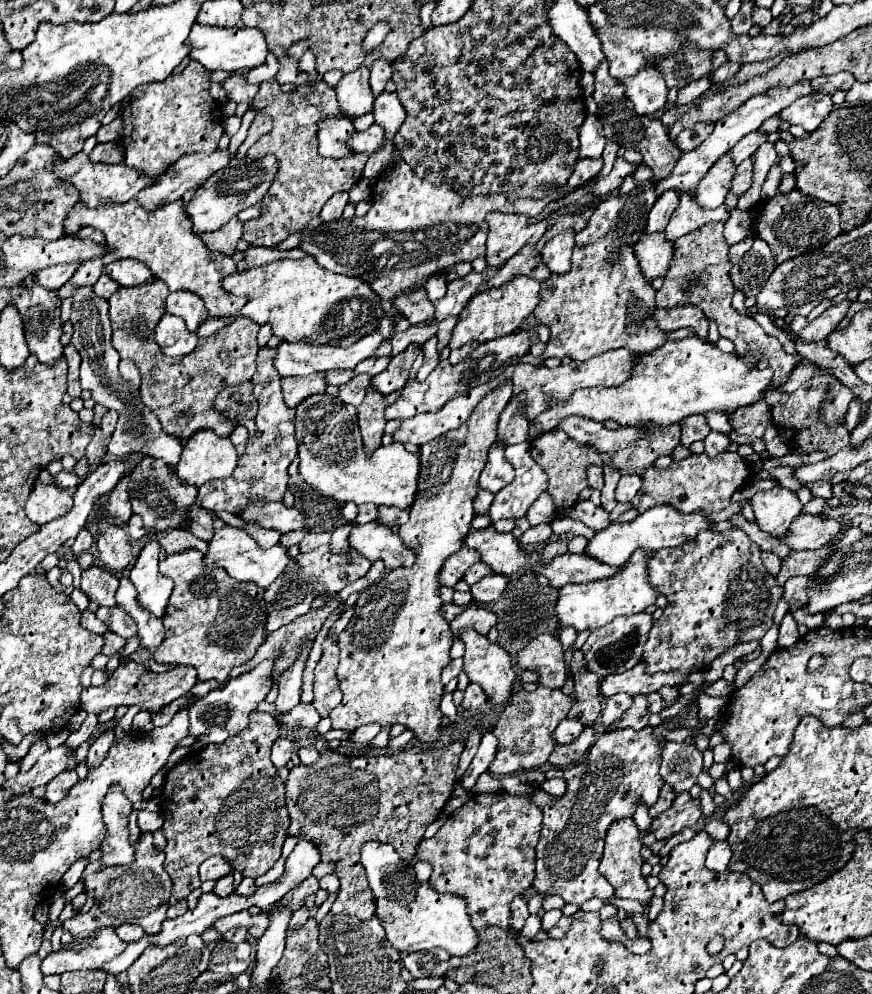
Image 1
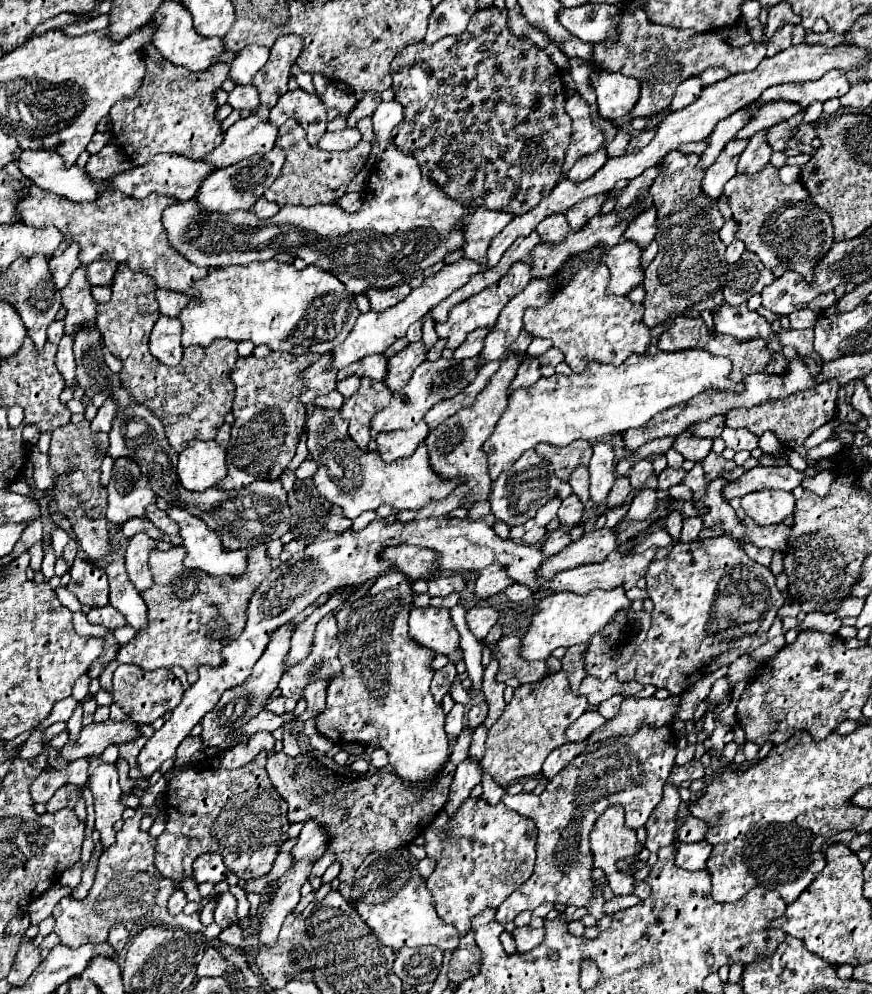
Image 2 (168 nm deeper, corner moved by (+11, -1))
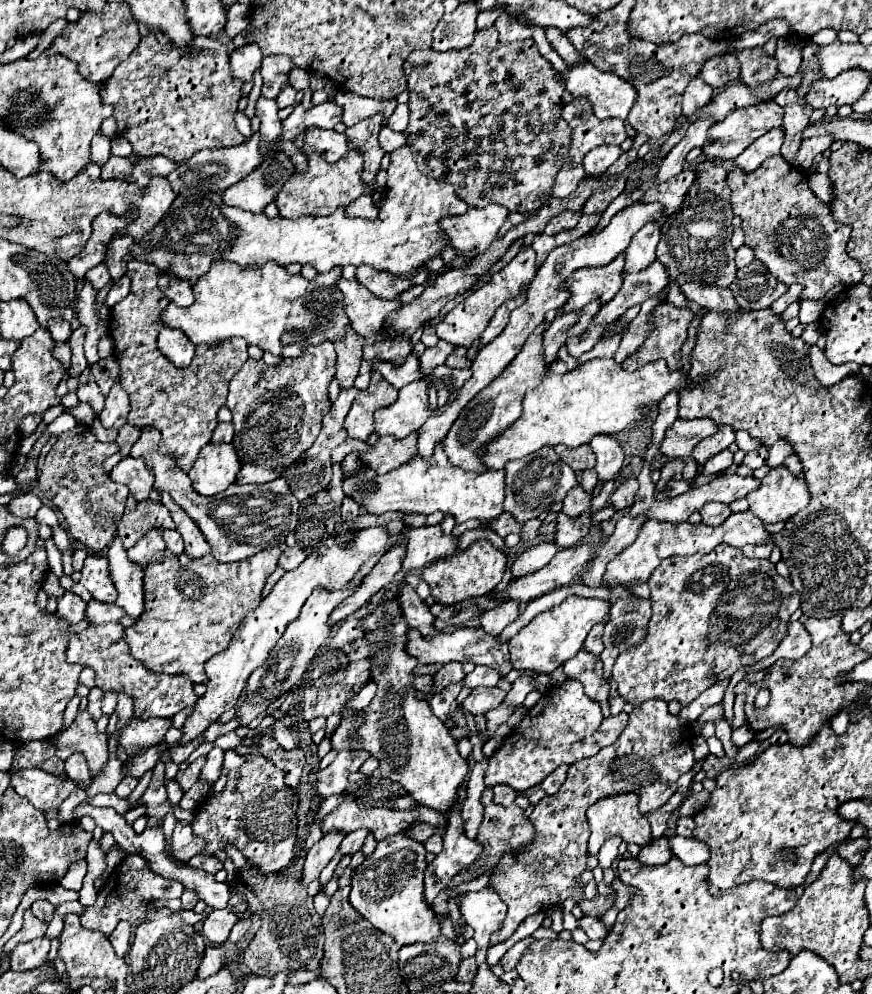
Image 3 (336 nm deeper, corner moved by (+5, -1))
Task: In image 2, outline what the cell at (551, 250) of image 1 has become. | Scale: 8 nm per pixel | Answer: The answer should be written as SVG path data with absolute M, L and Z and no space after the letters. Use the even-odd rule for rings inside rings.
M553 214L551 218L545 218L537 226L537 234L539 234L541 242L547 242L547 244L559 244L559 242L563 242L563 238L567 236L569 230L571 228L569 228L569 224L567 224L563 214Z

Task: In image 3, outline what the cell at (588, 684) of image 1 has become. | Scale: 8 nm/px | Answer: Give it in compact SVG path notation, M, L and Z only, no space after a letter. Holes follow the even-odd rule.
M605 622L597 624L597 626L589 632L589 636L587 636L587 640L585 640L585 650L593 652L595 656L599 656L599 654L603 652L603 640L601 640L601 636L603 636L603 626L605 626Z

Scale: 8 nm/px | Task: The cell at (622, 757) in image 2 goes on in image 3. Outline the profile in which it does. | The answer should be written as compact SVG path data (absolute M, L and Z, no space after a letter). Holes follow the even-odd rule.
M655 698L633 708L629 726L615 744L601 748L593 758L569 766L561 790L553 796L545 796L529 816L535 826L533 842L529 842L525 850L517 850L517 854L505 854L497 864L491 886L507 904L509 912L501 928L493 934L491 946L507 940L527 916L555 908L567 898L579 900L581 886L577 878L587 868L587 840L591 834L585 814L587 808L599 798L619 792L637 792L641 796L639 810L643 814L661 808L677 790L679 776L689 772L695 764L691 748L693 738L691 728L669 712L667 702Z

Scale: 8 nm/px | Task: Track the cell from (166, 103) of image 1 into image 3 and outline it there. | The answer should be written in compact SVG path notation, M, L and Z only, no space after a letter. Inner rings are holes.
M151 30L145 38L141 38L139 46L133 54L123 60L113 76L107 80L103 92L103 104L111 104L113 118L117 120L117 132L125 140L131 142L133 154L137 156L157 156L163 154L173 162L185 162L195 152L205 148L223 148L223 146L237 146L245 138L235 128L235 114L241 100L241 86L231 76L229 68L229 54L227 46L215 38L193 38L193 46L189 50L177 50L165 34L157 34Z

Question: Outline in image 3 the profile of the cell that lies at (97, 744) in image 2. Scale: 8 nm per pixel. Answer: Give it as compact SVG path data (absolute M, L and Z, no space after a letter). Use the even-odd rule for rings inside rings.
M133 718L129 726L121 730L119 736L119 748L125 748L129 758L145 752L151 746L157 746L163 742L167 730L173 726L173 720L165 718L149 718L149 720L139 720Z

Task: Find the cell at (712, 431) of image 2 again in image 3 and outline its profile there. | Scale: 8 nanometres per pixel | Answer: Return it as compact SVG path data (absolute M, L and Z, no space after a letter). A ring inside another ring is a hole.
M677 418L675 424L665 432L665 438L659 446L659 454L669 458L689 458L693 448L713 434L719 426L711 422L709 418L697 418L697 420L681 420Z

